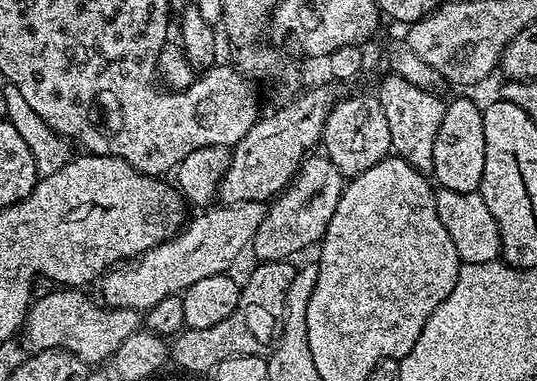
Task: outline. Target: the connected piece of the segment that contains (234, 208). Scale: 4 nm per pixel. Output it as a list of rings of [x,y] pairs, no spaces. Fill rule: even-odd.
[[[258,201],[225,203],[223,205],[213,206],[211,209],[201,210],[199,213],[196,213],[200,215],[194,216],[193,219],[191,216],[191,218],[189,218],[187,222],[183,224],[182,230],[179,233],[173,235],[172,238],[167,239],[165,243],[159,243],[158,246],[154,249],[150,249],[146,253],[142,253],[141,255],[136,256],[136,258],[134,259],[129,259],[127,263],[119,264],[113,267],[112,270],[105,271],[98,280],[98,288],[100,287],[101,295],[99,295],[99,298],[103,300],[103,302],[109,307],[128,307],[131,309],[131,311],[138,311],[143,313],[147,311],[148,308],[153,307],[154,305],[158,305],[158,301],[162,301],[162,297],[166,297],[167,295],[180,295],[185,289],[187,289],[187,287],[189,287],[190,285],[194,285],[194,281],[202,281],[202,277],[214,277],[215,275],[225,274],[225,272],[229,270],[228,266],[230,266],[231,263],[239,257],[240,250],[242,250],[243,247],[245,250],[245,248],[247,248],[249,244],[251,244],[254,233],[258,233],[258,225],[262,225],[262,217],[264,216],[265,210],[265,204]]]

